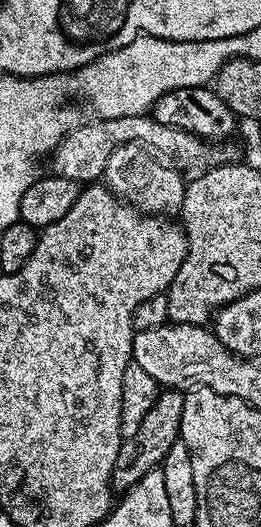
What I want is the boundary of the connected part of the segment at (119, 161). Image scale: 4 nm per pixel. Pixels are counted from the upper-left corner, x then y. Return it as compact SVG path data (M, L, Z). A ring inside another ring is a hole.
M127 143L110 153L103 182L108 190L137 211L142 211L145 215L172 217L179 212L182 205L186 179L171 163L149 151L147 147L138 143Z

